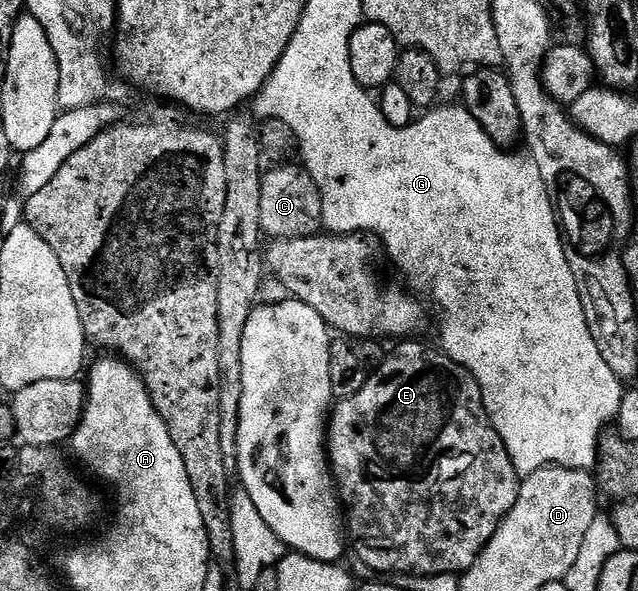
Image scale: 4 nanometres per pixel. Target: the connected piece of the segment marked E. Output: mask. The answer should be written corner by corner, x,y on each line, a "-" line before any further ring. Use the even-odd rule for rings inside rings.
402,341
395,351
387,354
377,371
369,376
367,383
355,396
341,400
333,408
328,420
328,458
336,484
336,490
348,520
348,535
355,539
354,551
370,571
383,571
386,575
458,575
465,573
480,557
480,553
492,541
502,518
516,505
520,476
508,457
508,449
496,433
486,412
484,397
478,382
456,361
447,357
441,349
434,351
422,343

